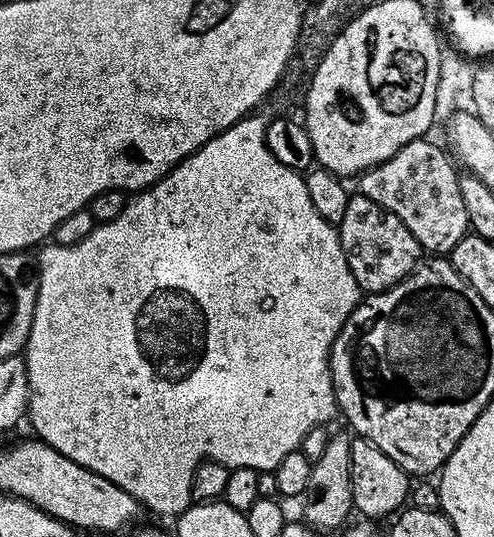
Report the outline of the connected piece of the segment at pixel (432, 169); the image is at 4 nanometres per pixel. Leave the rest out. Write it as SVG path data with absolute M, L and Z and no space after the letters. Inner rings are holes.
M420 138L409 142L400 152L393 154L376 168L370 168L368 172L362 173L358 177L357 188L360 193L372 199L373 202L377 202L378 206L395 214L409 228L411 235L420 243L424 253L450 254L453 248L461 242L463 236L469 232L465 198L459 185L460 173L455 172L456 165L452 157L446 151L443 153L437 145L430 144L429 141L430 139Z

